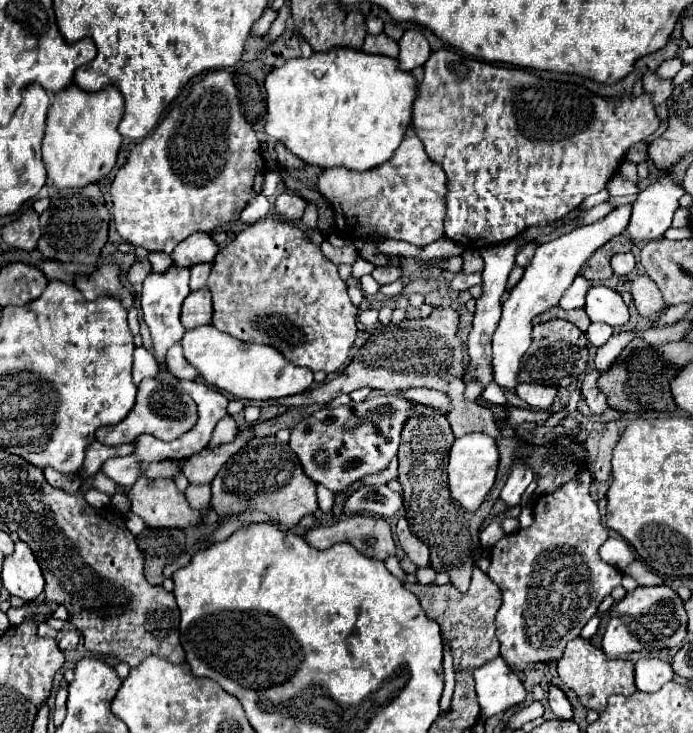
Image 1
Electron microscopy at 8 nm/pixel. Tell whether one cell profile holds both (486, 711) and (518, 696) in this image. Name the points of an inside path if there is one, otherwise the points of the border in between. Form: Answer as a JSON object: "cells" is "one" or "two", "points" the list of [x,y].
{"cells":"one","points":[[502,699]]}

